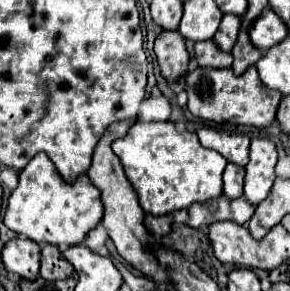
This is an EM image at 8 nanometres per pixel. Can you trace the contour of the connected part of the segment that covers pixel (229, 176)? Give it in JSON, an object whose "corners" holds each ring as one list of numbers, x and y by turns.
{"corners":[[228,163,224,171,224,195,230,199,242,197,242,185,244,185,244,167]]}

